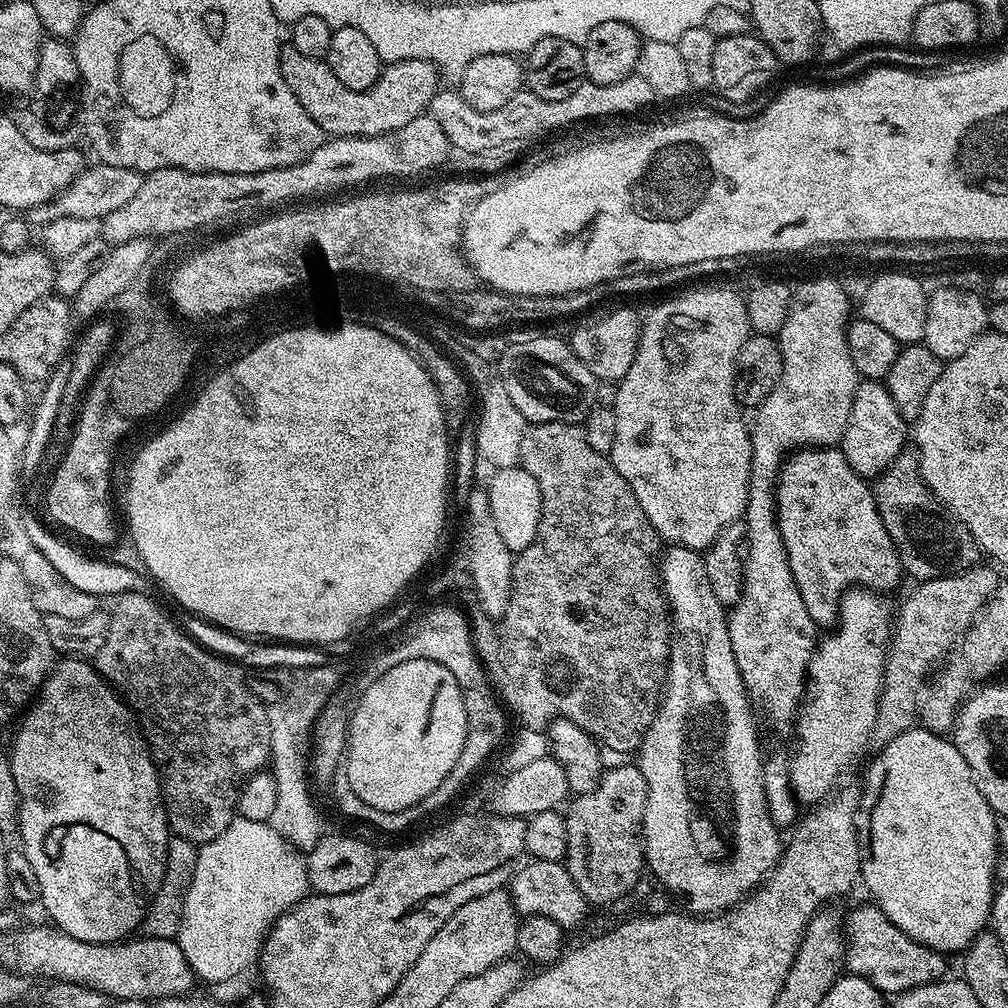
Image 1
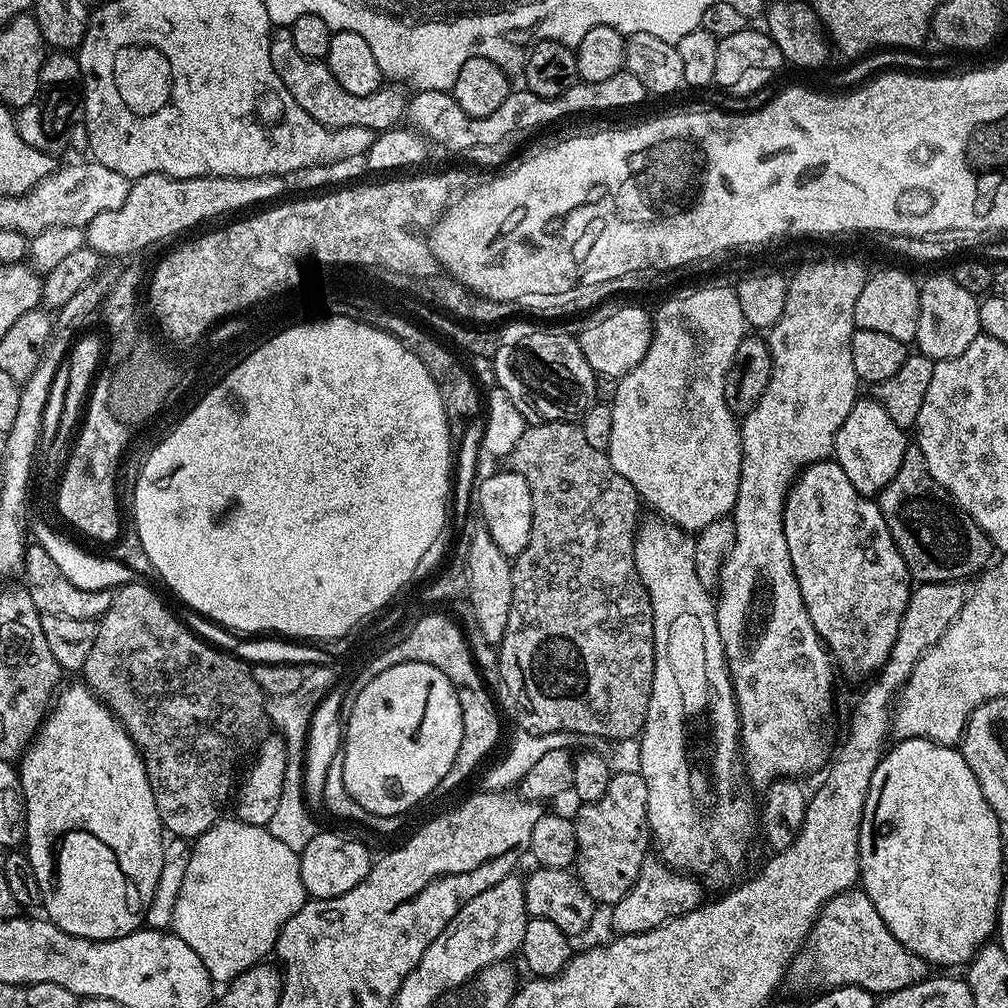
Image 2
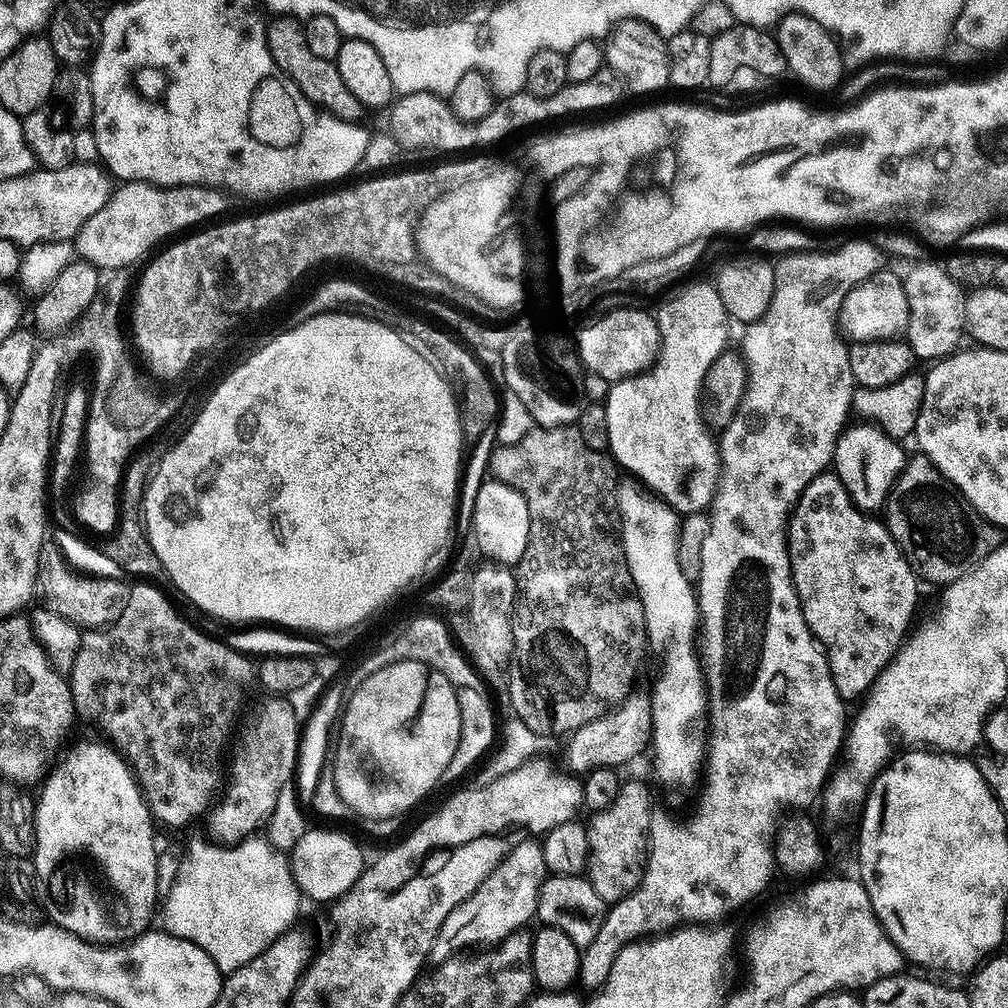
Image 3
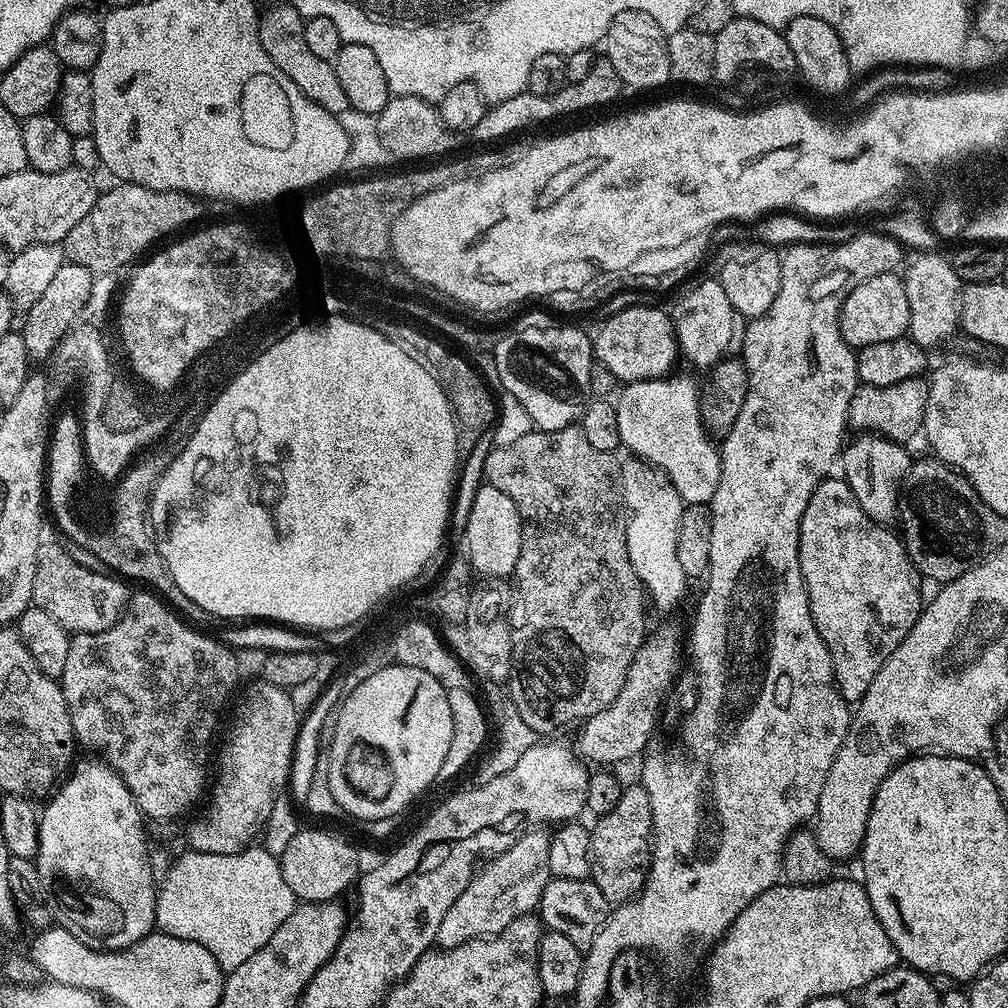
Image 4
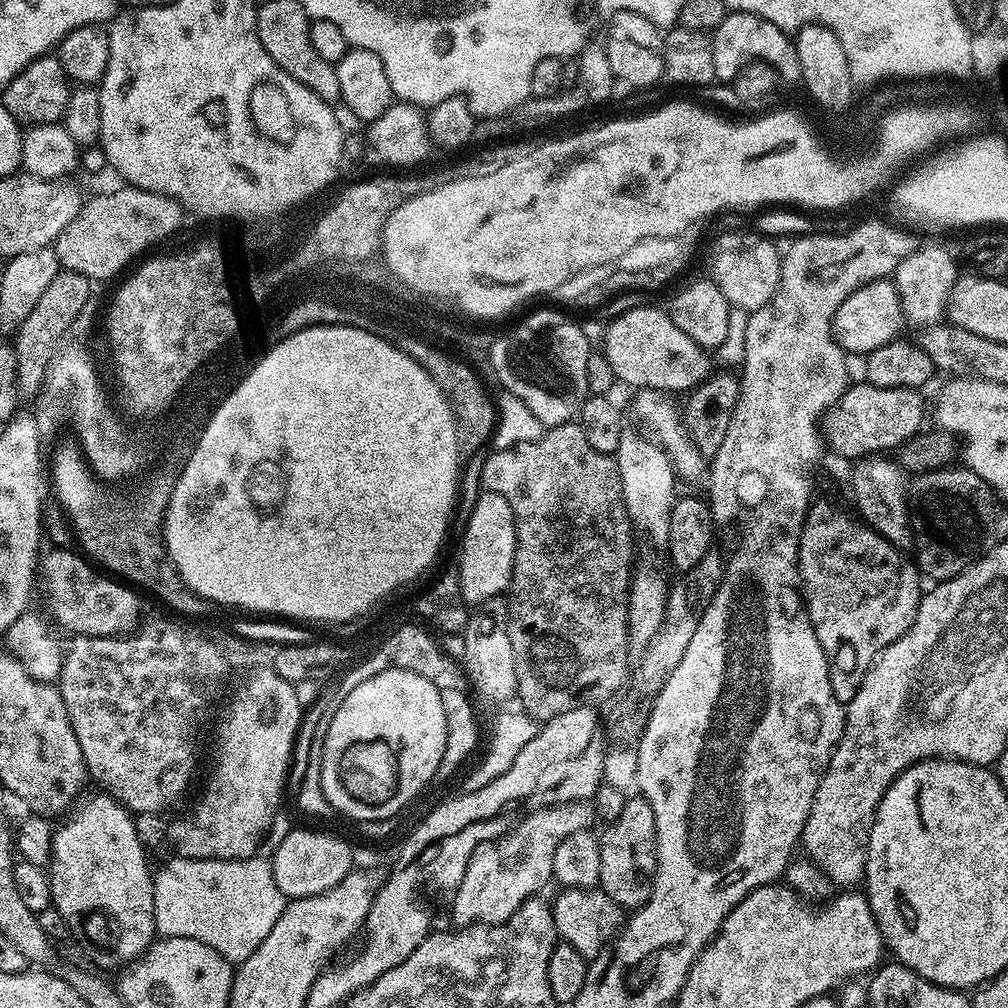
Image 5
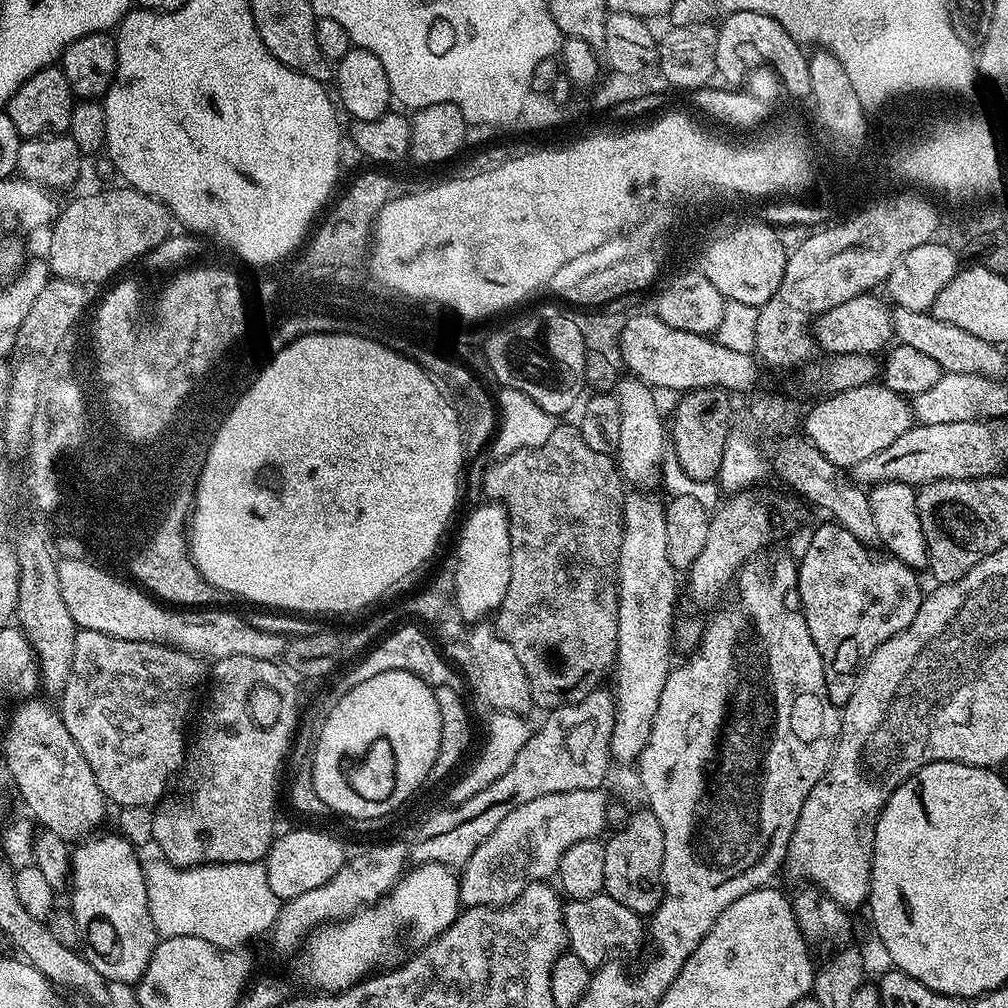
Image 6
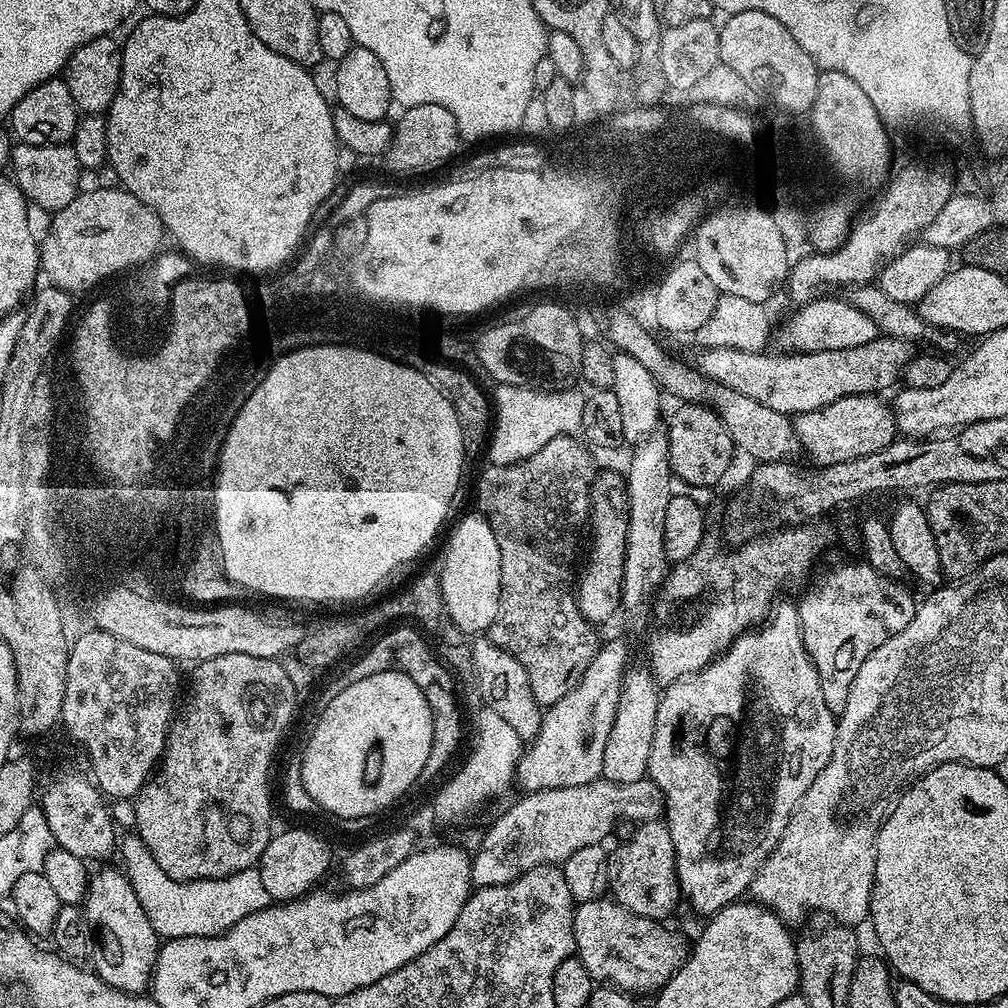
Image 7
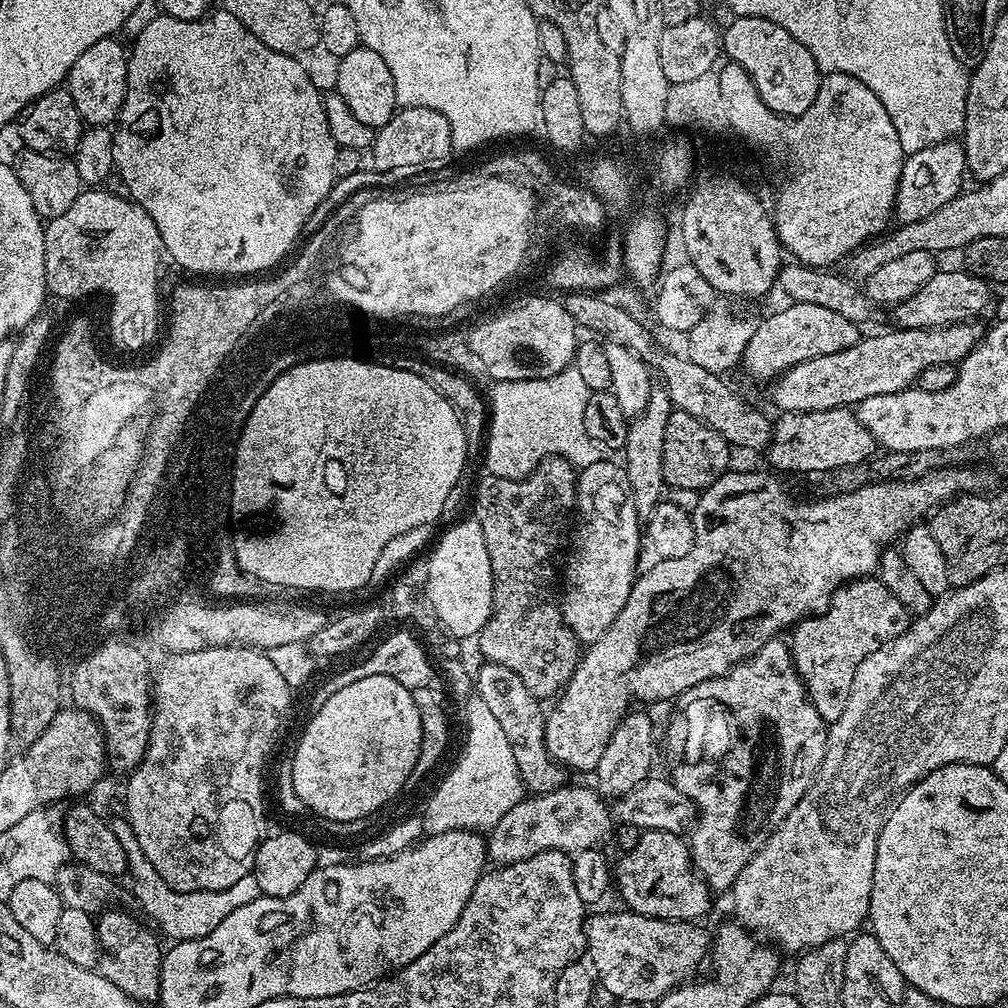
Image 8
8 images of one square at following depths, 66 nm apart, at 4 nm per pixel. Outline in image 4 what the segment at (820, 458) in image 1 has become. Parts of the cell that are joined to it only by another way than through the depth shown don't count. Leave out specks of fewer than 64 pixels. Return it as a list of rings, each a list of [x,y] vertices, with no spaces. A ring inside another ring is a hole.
[[[825,478],[821,480],[820,485],[812,491],[810,502],[806,502],[806,510],[800,519],[800,545],[798,546],[800,577],[804,580],[804,589],[808,591],[808,608],[812,612],[812,621],[832,659],[832,674],[836,682],[836,688],[844,700],[859,702],[866,694],[866,690],[870,690],[870,682],[874,682],[874,678],[878,674],[878,670],[886,662],[886,658],[890,658],[892,651],[903,642],[906,634],[914,626],[916,619],[919,618],[922,611],[922,599],[920,600],[921,581],[918,579],[916,569],[912,566],[908,551],[904,549],[904,541],[900,539],[899,535],[895,531],[887,532],[884,529],[887,527],[883,523],[871,520],[861,510],[856,501],[853,500],[848,484],[842,478],[832,479]]]

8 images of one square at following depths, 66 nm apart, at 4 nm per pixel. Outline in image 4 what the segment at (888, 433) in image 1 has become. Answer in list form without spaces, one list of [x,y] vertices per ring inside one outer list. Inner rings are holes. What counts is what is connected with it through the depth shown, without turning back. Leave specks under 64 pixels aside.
[[[860,434],[857,437],[857,440],[849,439],[843,445],[838,457],[838,468],[844,471],[841,472],[842,479],[848,484],[853,500],[871,520],[895,521],[898,489],[904,481],[904,475],[914,463],[913,457],[908,457],[908,452],[904,449],[907,447],[903,443],[887,440],[884,436]]]

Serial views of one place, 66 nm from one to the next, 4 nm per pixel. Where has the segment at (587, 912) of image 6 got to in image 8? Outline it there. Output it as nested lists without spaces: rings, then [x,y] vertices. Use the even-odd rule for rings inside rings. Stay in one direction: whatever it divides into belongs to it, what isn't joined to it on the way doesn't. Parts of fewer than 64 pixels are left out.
[[[623,911],[589,915],[585,919],[586,960],[599,987],[601,984],[617,1001],[652,1006],[668,992],[689,983],[691,972],[709,959],[710,936],[692,922],[659,920]]]

